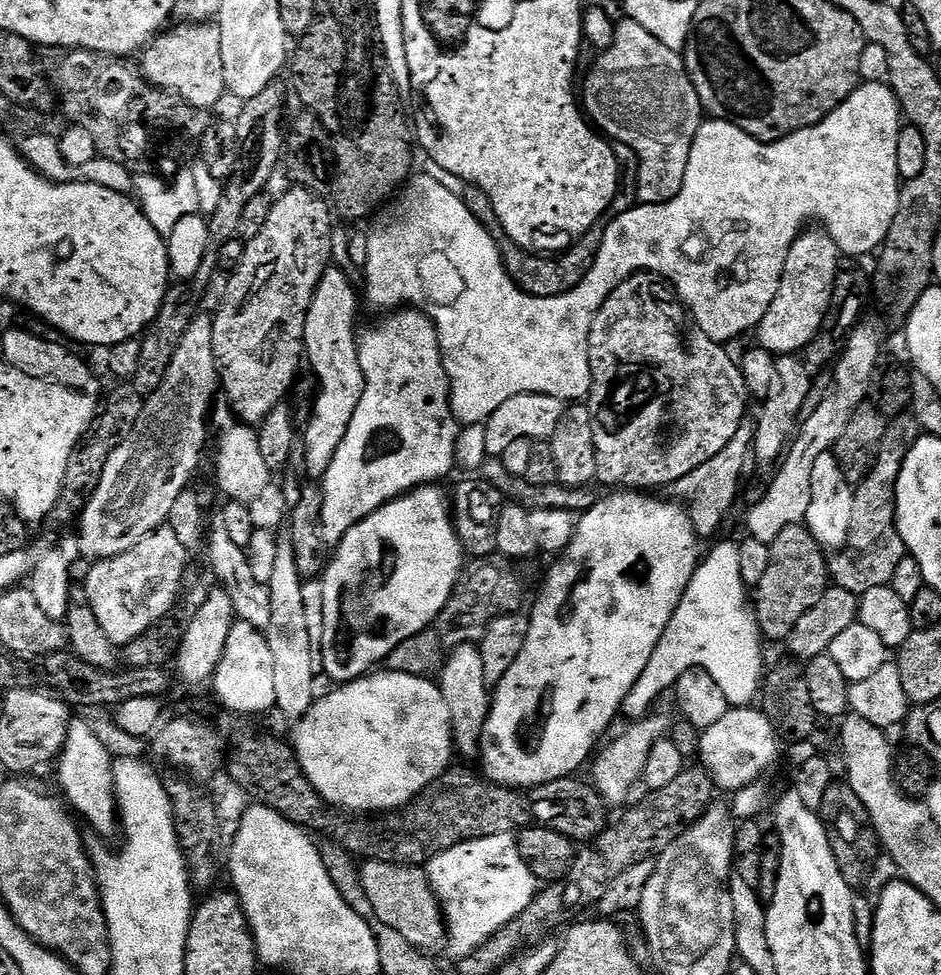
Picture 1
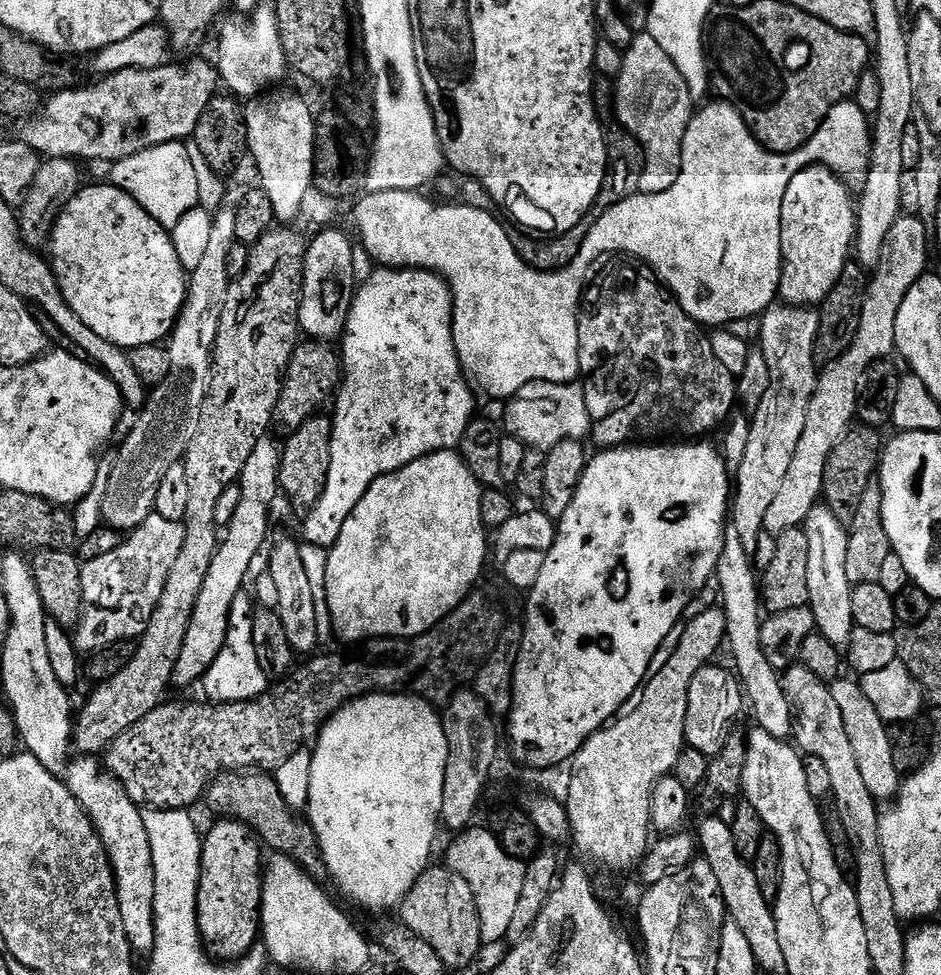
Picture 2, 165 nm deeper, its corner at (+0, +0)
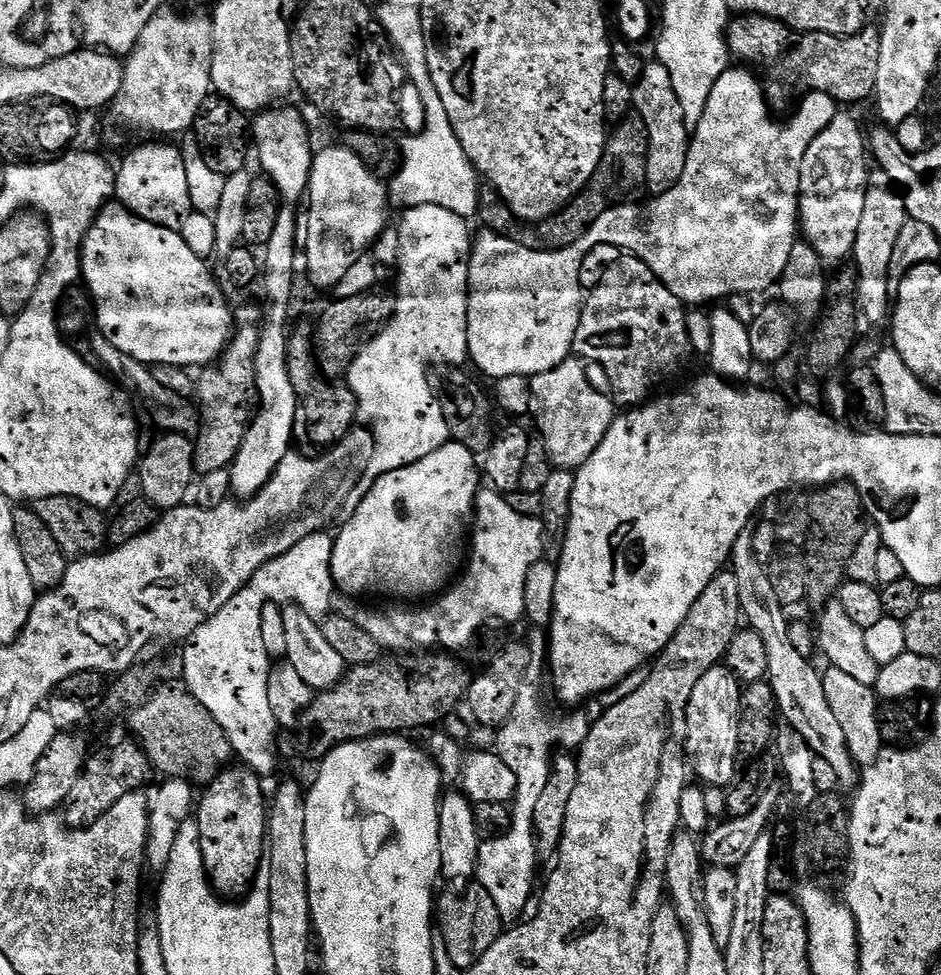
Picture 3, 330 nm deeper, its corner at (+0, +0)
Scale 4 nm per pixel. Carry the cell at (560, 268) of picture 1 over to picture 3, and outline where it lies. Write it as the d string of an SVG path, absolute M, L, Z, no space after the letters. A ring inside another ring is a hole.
M629 114L611 129L607 137L604 153L598 162L598 170L590 178L590 182L582 189L574 199L564 205L559 212L550 218L539 221L535 226L523 220L516 219L513 212L506 206L506 202L491 186L484 186L477 194L478 220L484 223L483 227L490 232L497 232L499 236L510 238L522 246L526 246L535 252L557 252L566 246L574 246L606 210L617 208L620 204L626 204L637 199L641 191L647 189L646 162L648 161L648 131L646 122L635 114Z

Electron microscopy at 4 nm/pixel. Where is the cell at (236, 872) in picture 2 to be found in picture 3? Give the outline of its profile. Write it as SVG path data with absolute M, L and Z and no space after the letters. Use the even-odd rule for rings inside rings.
M228 766L215 776L203 789L204 797L199 797L194 819L200 831L200 857L204 860L204 870L212 891L221 898L243 898L252 891L256 873L261 871L266 856L266 833L268 831L268 809L266 792L261 777L249 772L243 766Z

